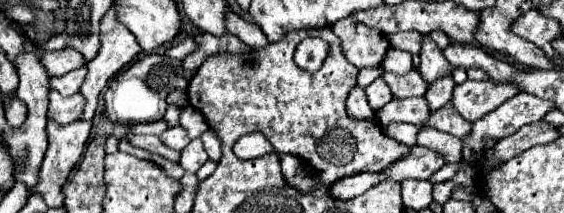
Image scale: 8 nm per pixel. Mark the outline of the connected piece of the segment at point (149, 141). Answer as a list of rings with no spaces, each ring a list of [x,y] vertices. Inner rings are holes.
[[[130,133],[128,139],[130,139],[132,145],[142,147],[142,149],[148,149],[148,151],[152,151],[152,153],[158,153],[158,155],[170,159],[170,161],[178,161],[178,159],[180,159],[180,151],[174,151],[174,149],[166,147],[156,135],[132,135],[132,133]]]

